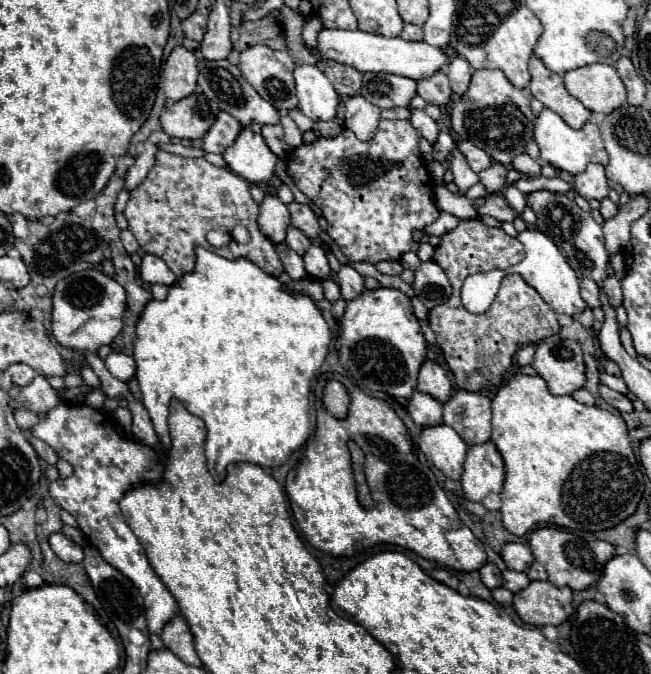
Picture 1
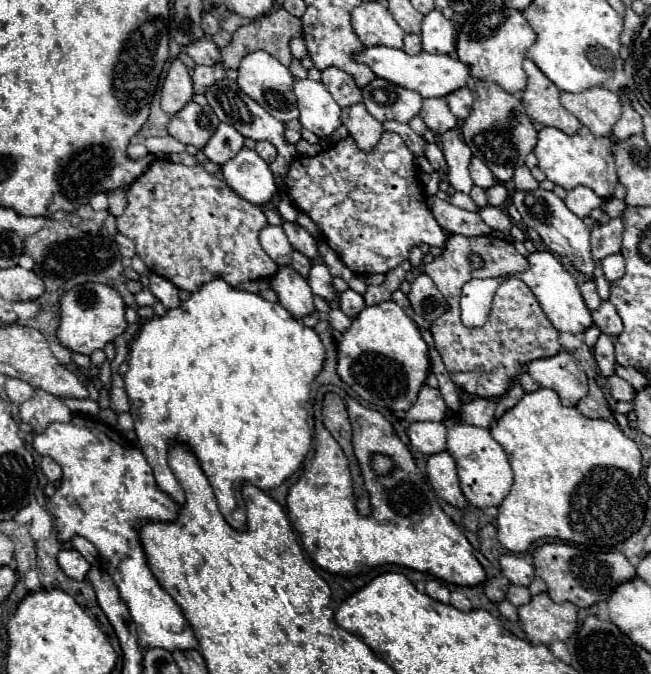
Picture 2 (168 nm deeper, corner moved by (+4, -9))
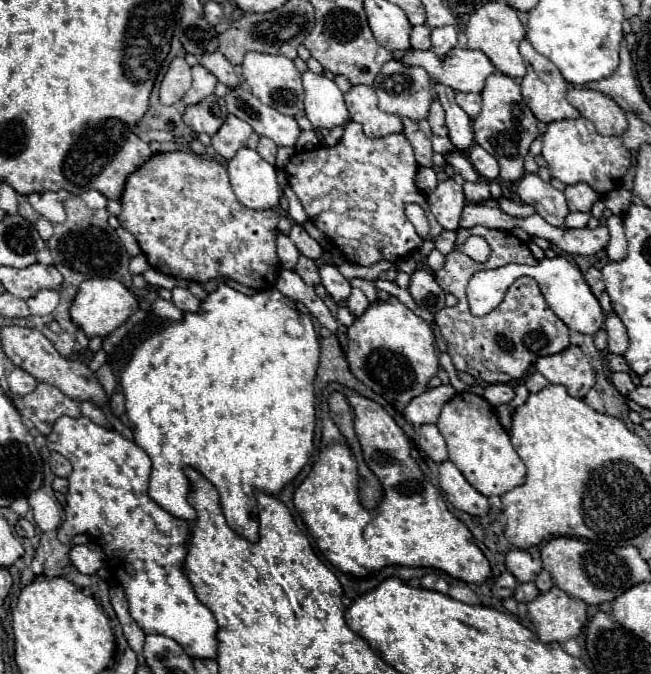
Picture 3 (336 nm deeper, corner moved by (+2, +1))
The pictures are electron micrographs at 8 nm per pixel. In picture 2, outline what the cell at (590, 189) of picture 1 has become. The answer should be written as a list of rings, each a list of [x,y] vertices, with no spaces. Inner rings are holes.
[[[575,187],[567,193],[567,199],[565,199],[565,205],[579,217],[587,217],[593,209],[601,207],[603,199],[599,195],[595,195],[589,187]]]

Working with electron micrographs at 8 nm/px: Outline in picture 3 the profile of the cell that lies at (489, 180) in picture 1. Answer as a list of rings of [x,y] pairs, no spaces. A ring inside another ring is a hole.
[[[479,179],[479,181],[475,181],[475,183],[467,181],[467,183],[463,185],[463,191],[465,191],[465,197],[467,197],[469,203],[479,203],[479,201],[491,199],[491,195],[489,195],[489,185],[487,185],[485,179]]]

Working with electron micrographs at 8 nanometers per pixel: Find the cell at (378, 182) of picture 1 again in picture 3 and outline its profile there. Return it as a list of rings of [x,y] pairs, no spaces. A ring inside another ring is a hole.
[[[349,121],[345,127],[343,137],[335,147],[320,145],[311,151],[298,150],[289,159],[287,167],[288,184],[299,197],[301,205],[305,207],[307,217],[341,249],[341,253],[347,257],[347,261],[357,265],[373,265],[381,259],[385,261],[397,261],[401,257],[411,255],[413,251],[421,249],[423,237],[417,235],[411,221],[405,217],[405,205],[417,203],[423,207],[427,219],[429,219],[429,239],[435,241],[439,233],[443,231],[433,213],[429,211],[429,203],[425,195],[415,185],[417,175],[417,161],[413,157],[413,149],[403,133],[393,133],[381,139],[371,139],[363,133],[361,125],[355,121]]]

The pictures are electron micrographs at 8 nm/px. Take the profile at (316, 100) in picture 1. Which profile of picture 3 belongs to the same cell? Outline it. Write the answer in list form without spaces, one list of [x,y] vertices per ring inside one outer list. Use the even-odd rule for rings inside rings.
[[[305,71],[303,87],[305,87],[305,115],[315,129],[317,127],[333,129],[349,121],[343,93],[333,79],[317,75],[313,71]]]

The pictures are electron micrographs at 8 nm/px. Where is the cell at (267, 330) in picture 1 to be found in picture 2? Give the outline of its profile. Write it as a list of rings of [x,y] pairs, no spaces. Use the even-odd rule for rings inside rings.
[[[221,277],[205,283],[199,293],[183,301],[181,307],[169,309],[165,317],[147,321],[131,343],[129,371],[123,381],[141,453],[153,469],[157,487],[177,505],[185,503],[184,491],[174,480],[167,455],[169,441],[189,445],[215,491],[225,521],[235,531],[245,531],[245,505],[239,505],[239,499],[235,499],[241,487],[245,483],[261,491],[279,487],[301,467],[311,449],[311,427],[305,405],[309,403],[311,383],[319,375],[323,359],[325,349],[319,335],[305,327],[299,317],[255,293],[235,291]]]

